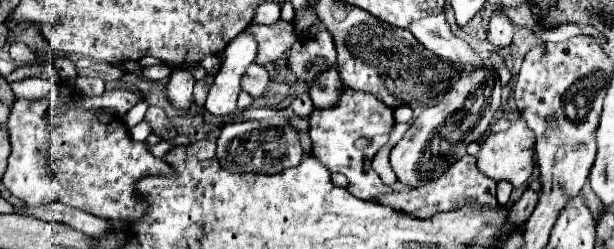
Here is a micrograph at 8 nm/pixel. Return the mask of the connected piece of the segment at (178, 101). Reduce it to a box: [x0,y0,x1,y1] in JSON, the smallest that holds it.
[164,68,194,110]

